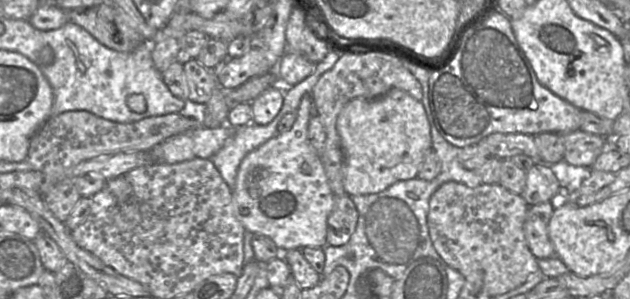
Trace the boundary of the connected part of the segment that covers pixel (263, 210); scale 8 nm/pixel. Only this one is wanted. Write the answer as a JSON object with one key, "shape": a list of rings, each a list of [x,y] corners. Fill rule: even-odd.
{"shape":[[[305,95],[296,110],[293,126],[276,134],[242,160],[233,188],[235,215],[244,228],[269,237],[281,250],[327,245],[327,219],[334,208],[335,195],[321,158],[307,138],[313,115],[312,97]]]}

